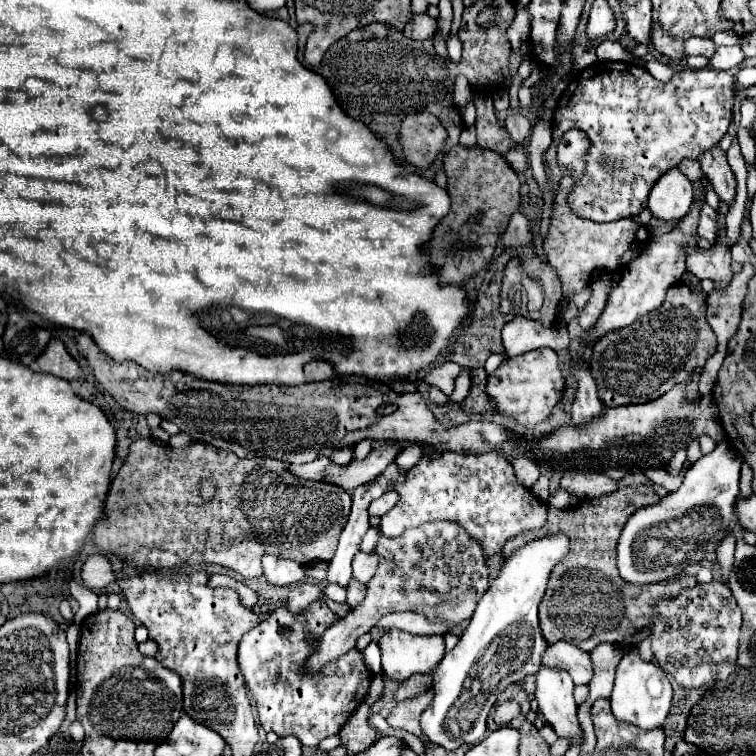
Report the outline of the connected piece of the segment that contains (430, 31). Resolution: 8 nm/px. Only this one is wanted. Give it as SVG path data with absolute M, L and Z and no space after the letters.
M413 14L407 20L407 26L403 28L403 34L409 38L417 38L417 40L427 40L433 38L433 34L437 32L437 20L431 18L429 14Z

